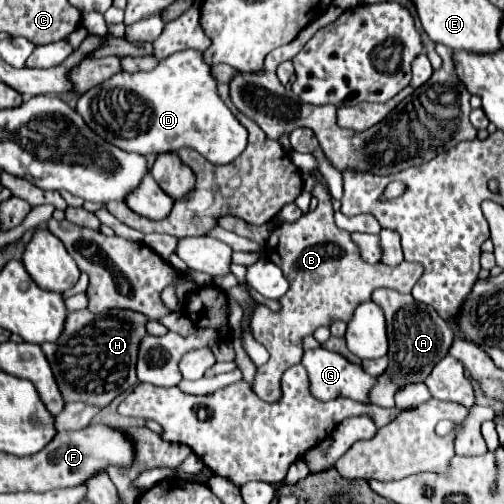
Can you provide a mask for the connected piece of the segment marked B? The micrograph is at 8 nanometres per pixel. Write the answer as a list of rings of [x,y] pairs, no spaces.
[[[316,183],[312,195],[318,199],[318,207],[302,215],[296,223],[284,223],[276,227],[264,247],[266,257],[282,267],[284,277],[290,283],[290,289],[280,299],[280,311],[268,309],[264,303],[254,307],[252,335],[268,349],[270,361],[256,371],[252,391],[268,403],[280,399],[282,373],[288,367],[300,363],[302,337],[306,333],[312,335],[316,327],[330,325],[332,319],[348,321],[356,305],[368,301],[376,287],[392,287],[400,293],[410,293],[414,283],[420,279],[420,273],[424,271],[420,263],[402,261],[398,267],[388,267],[382,263],[370,265],[362,261],[358,247],[350,239],[350,233],[336,227],[330,195],[320,183]]]

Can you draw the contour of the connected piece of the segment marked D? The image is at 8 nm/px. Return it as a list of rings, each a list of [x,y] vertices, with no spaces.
[[[194,49],[178,51],[158,63],[156,69],[144,73],[116,73],[108,81],[100,85],[100,89],[92,87],[88,89],[78,105],[76,111],[82,115],[82,119],[108,143],[120,147],[122,151],[134,151],[140,155],[148,153],[168,153],[178,151],[182,147],[192,147],[200,155],[204,155],[214,165],[226,165],[232,163],[246,147],[248,131],[236,121],[236,117],[230,113],[230,109],[222,103],[222,99],[216,95],[216,81],[210,73],[210,67],[204,63],[202,53]]]

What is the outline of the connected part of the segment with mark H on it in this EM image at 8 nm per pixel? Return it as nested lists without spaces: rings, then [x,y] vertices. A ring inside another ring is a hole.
[[[88,309],[74,311],[68,315],[64,323],[64,331],[60,333],[60,339],[56,343],[42,343],[42,351],[52,367],[52,373],[56,377],[58,389],[64,395],[66,403],[72,401],[82,401],[94,407],[108,407],[120,393],[132,389],[138,379],[136,379],[136,357],[138,357],[138,345],[140,339],[146,335],[144,325],[148,319],[136,311],[124,311],[124,309],[110,309],[100,315],[90,313]]]

